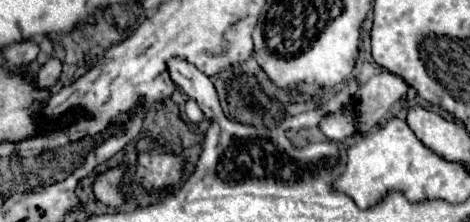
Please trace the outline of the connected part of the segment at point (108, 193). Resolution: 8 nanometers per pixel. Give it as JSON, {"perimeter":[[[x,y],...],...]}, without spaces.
{"perimeter":[[[118,166],[114,170],[100,174],[100,178],[94,182],[94,194],[100,202],[104,202],[108,206],[120,206],[124,202],[124,196],[118,192],[118,184],[120,184],[124,172],[126,172],[126,168]]]}

